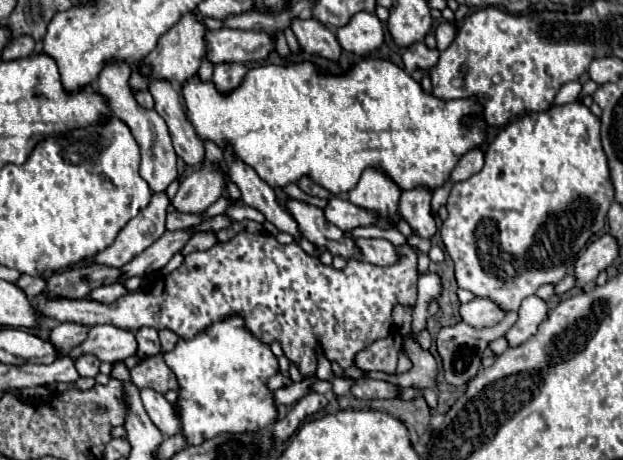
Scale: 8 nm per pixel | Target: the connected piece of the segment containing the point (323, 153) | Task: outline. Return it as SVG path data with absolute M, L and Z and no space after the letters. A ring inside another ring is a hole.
M367 58L367 60L361 60L357 66L353 66L353 70L349 72L349 74L345 74L345 76L321 76L319 72L317 72L317 68L311 64L311 62L303 62L303 64L291 64L291 66L273 66L273 64L269 64L269 66L259 66L259 68L253 68L253 70L249 70L247 72L247 76L245 76L245 80L243 80L243 84L239 86L239 88L235 88L231 94L227 94L227 96L223 96L223 94L219 94L217 90L215 90L215 86L211 84L211 82L201 82L197 76L193 76L189 82L185 82L183 84L183 100L185 100L185 108L187 108L187 118L191 120L191 124L193 124L193 120L195 120L195 130L197 130L197 134L201 136L201 138L205 138L205 140L213 140L215 144L219 144L221 148L225 148L227 144L231 144L233 146L233 150L235 150L235 154L245 162L245 164L249 164L249 166L253 166L255 168L255 172L269 184L269 186L279 186L279 188L283 188L285 184L289 184L289 182L297 182L301 176L309 176L313 182L317 182L319 186L323 186L323 188L327 188L331 194L339 194L339 192L349 192L349 190L353 190L355 188L355 184L359 182L359 176L361 176L361 172L367 168L367 166L373 166L373 168L379 168L379 170L383 170L385 174L389 174L389 178L393 178L397 184L399 184L399 188L401 190L409 190L409 188L413 188L413 186L425 186L425 188L429 188L429 190L435 190L437 186L441 186L441 184L445 184L445 180L449 178L449 174L451 174L451 170L455 168L455 164L457 164L457 160L467 152L467 150L471 150L475 144L479 146L483 140L485 140L485 134L483 134L483 128L485 128L485 122L483 122L483 118L479 116L479 112L481 112L481 106L477 104L477 100L475 98L465 98L465 100L449 100L449 102L443 102L443 100L439 100L439 98L435 98L433 94L425 94L423 90L421 90L421 86L419 86L419 82L415 82L405 70L401 70L399 66L395 66L395 64L391 64L391 62L385 62L385 60L373 60L373 58ZM471 112L475 112L477 114L477 118L475 118L475 122L473 124L469 124L469 126L463 126L463 122L461 122L461 118L465 116L465 114L471 114Z

